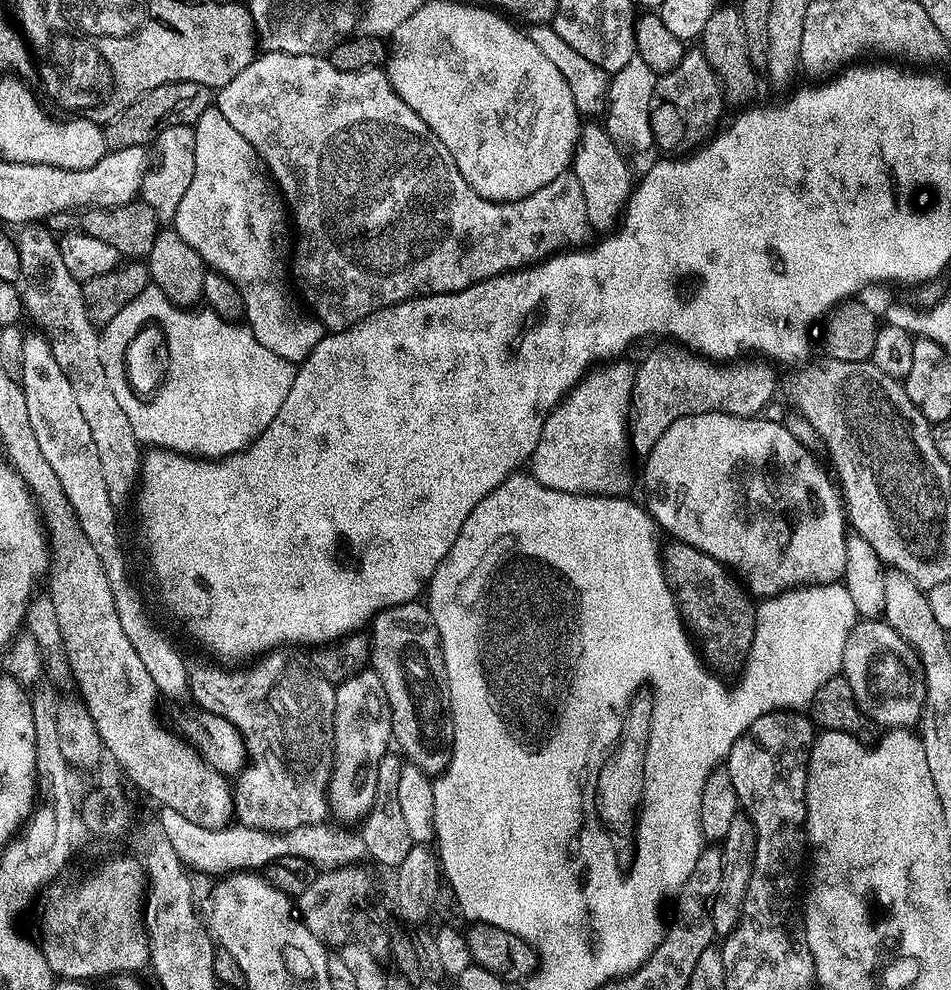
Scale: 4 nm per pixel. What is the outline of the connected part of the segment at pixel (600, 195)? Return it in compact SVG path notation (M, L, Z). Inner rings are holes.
M588 122L581 127L580 140L576 144L576 152L572 155L570 171L578 178L578 186L582 186L588 223L593 229L611 229L619 221L628 200L632 197L634 175L632 176L631 170L628 169L620 150L621 145L612 139L603 123Z

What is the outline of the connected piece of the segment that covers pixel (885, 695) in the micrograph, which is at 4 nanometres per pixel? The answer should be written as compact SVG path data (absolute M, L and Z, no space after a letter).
M864 620L858 622L847 639L846 649L843 651L842 675L850 682L850 688L854 693L855 701L865 714L865 717L876 724L881 724L881 729L912 728L919 725L920 714L923 708L923 689L919 686L917 677L910 674L910 668L906 664L902 650L906 645L900 635L883 620Z

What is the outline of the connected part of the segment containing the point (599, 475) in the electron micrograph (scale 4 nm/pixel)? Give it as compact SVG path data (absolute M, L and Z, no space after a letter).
M616 358L593 367L548 415L530 461L530 474L542 486L589 496L625 491L624 455L630 452L630 405L636 377L636 368L626 361Z

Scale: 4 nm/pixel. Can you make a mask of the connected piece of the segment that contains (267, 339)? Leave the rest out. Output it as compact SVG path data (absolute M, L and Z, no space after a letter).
M213 106L204 111L202 118L198 118L194 127L196 130L196 137L194 138L196 173L194 174L194 182L190 182L190 190L186 190L182 202L178 202L178 210L174 221L175 230L189 246L194 246L194 250L198 250L198 254L211 271L226 274L226 278L230 278L230 282L234 282L234 286L238 286L238 290L242 290L246 324L247 327L251 328L254 338L258 338L258 342L262 342L262 346L266 346L266 350L278 354L278 358L286 358L290 363L298 366L314 350L314 346L318 346L320 339L326 335L326 329L319 320L310 318L309 313L302 307L299 299L296 299L297 301L288 300L288 284L290 288L290 216L286 211L285 201L282 199L277 185L270 182L269 173L266 171L260 156L254 150L254 146L250 146L250 142L246 142L246 138L242 138L242 134L238 134L238 130L234 130L234 126L230 126L230 122L226 122L226 118L222 118L222 114L217 108Z

